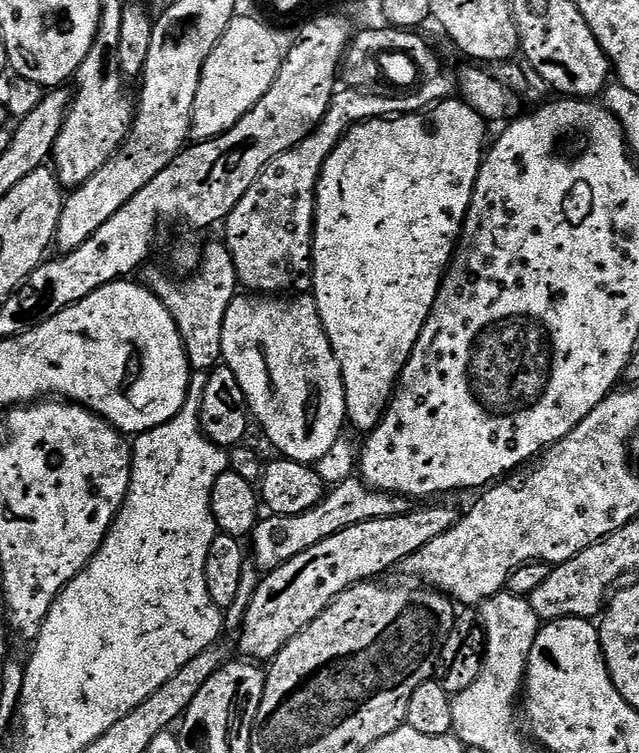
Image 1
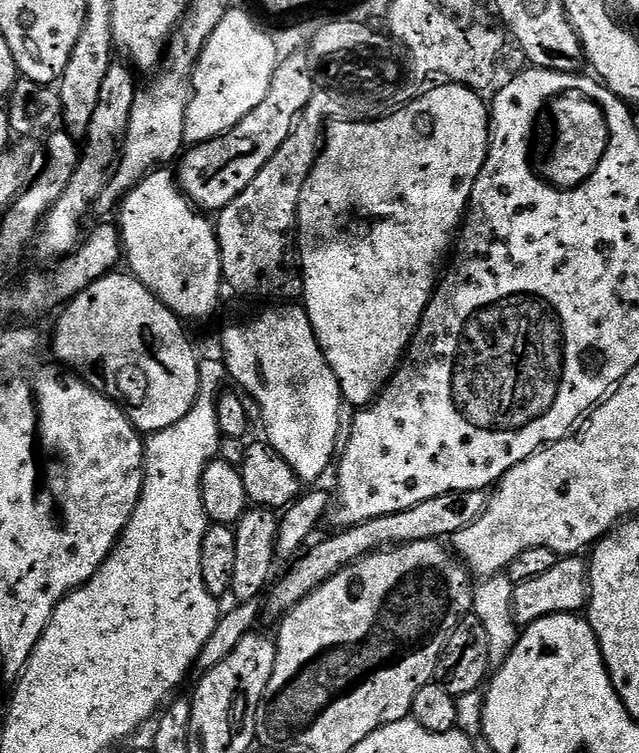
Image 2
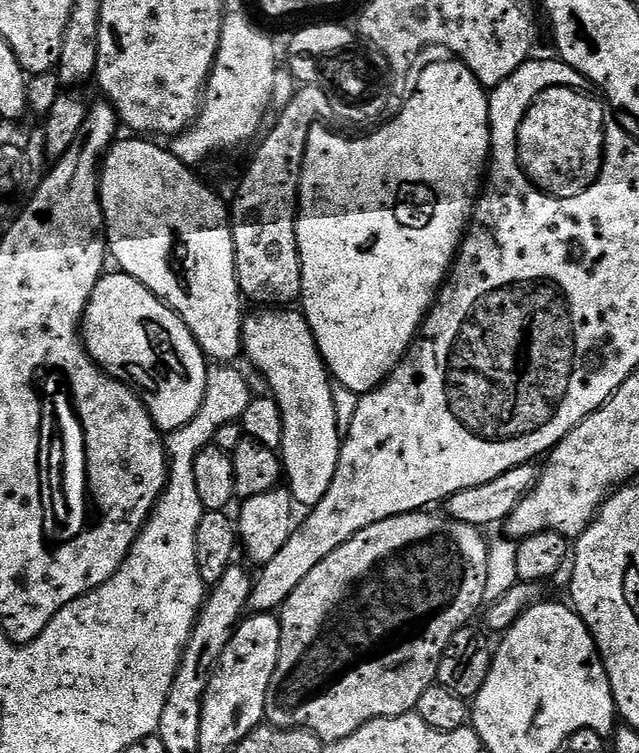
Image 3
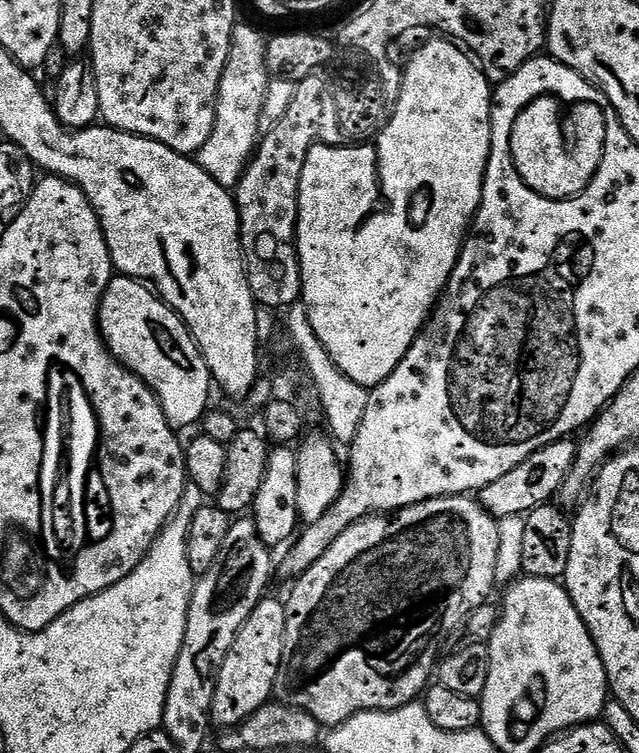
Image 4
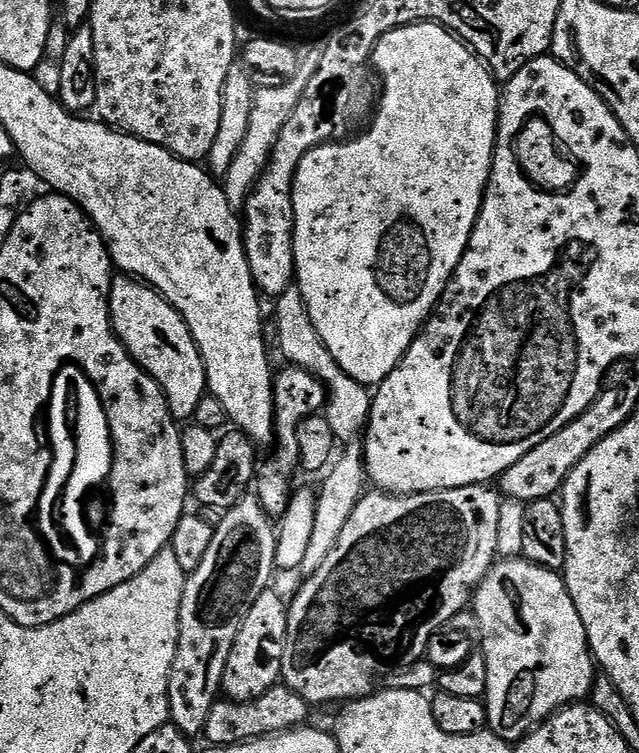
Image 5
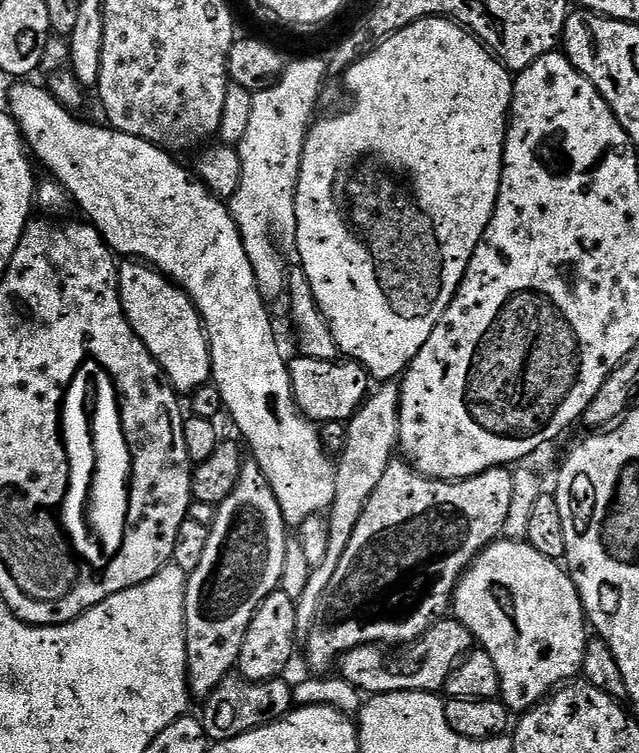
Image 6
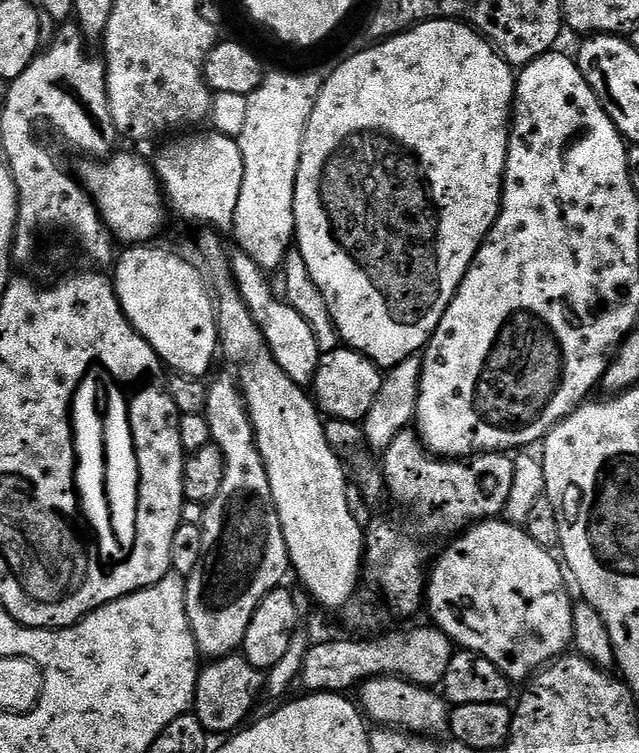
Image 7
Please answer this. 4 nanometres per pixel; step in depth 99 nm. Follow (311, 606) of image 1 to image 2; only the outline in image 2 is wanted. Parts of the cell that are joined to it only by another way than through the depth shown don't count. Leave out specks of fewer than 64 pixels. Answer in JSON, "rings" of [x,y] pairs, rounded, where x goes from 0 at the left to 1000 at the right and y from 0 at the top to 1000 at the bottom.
{"rings":[[[757,651],[685,656],[685,661],[673,661],[646,675],[556,696],[551,701],[527,705],[520,709],[526,712],[504,718],[502,722],[490,721],[474,737],[459,742],[449,750],[451,761],[438,772],[433,769],[424,777],[426,793],[421,794],[419,802],[416,797],[418,811],[421,807],[426,813],[438,813],[437,815],[449,814],[452,807],[473,799],[491,782],[504,778],[523,762],[529,762],[543,749],[577,738],[581,733],[599,729],[603,725],[660,720],[662,717],[693,718],[709,712],[717,704],[729,704],[729,699],[740,696],[757,681],[764,671],[764,660],[765,655]]]}

